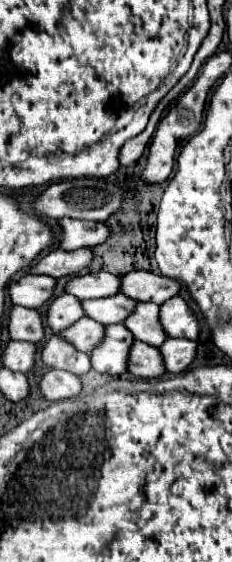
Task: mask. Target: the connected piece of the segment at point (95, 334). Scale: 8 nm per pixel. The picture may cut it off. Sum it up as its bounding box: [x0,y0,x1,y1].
[58,317,104,353]

